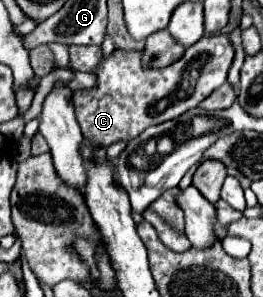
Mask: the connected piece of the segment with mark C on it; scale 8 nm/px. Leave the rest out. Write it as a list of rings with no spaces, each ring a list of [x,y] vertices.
[[[227,35],[201,37],[199,43],[187,47],[185,57],[161,69],[143,69],[141,51],[115,49],[109,57],[103,57],[99,45],[69,47],[69,69],[73,73],[85,71],[97,75],[93,89],[73,93],[73,107],[85,141],[93,147],[109,147],[115,141],[131,141],[151,125],[177,119],[225,83],[231,63],[233,47]]]

